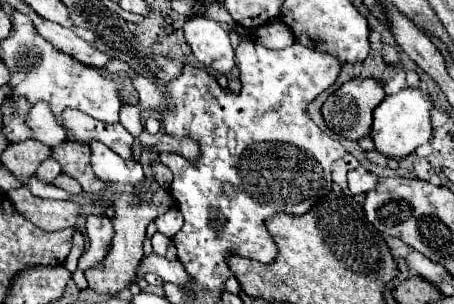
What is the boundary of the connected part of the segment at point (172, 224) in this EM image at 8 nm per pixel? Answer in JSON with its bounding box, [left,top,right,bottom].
[156,206,182,238]

